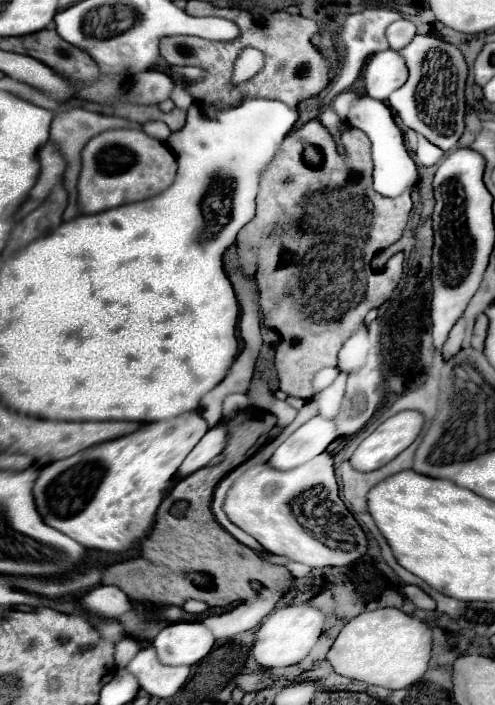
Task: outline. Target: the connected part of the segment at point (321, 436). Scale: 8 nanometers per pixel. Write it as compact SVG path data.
M320 415L312 417L300 429L296 429L270 457L268 465L274 469L294 469L312 457L326 451L326 447L336 439L334 421Z

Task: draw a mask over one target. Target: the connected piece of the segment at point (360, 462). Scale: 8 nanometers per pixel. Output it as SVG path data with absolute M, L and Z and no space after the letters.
M400 411L376 427L354 451L350 463L356 471L374 471L398 457L418 437L424 417L418 411Z

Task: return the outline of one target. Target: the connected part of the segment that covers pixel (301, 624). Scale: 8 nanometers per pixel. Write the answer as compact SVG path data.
M308 603L288 605L288 607L282 607L278 611L270 613L262 621L262 625L256 631L256 639L254 639L250 653L256 659L256 663L264 669L296 665L298 661L302 661L308 655L308 651L314 647L314 643L318 641L322 631L324 631L324 613L320 609L314 609Z

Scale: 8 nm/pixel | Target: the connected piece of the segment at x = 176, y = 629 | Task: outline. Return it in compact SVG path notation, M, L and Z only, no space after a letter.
M186 621L164 627L154 639L158 659L164 665L194 665L210 653L212 645L214 637L202 623Z

